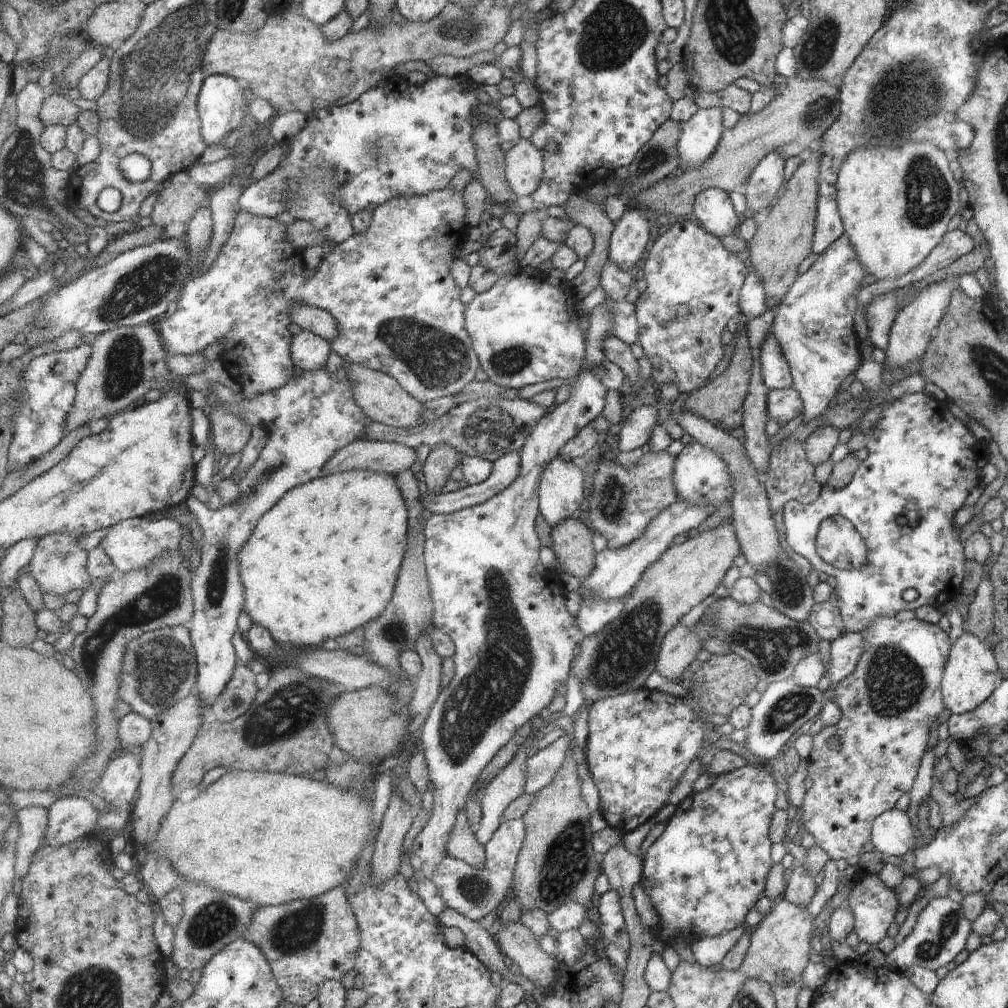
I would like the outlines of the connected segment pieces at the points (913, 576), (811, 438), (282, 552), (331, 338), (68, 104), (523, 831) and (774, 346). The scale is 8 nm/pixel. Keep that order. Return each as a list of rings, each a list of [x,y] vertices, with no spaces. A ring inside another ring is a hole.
[[[925,391],[907,393],[888,401],[882,408],[875,429],[867,435],[868,456],[859,462],[849,483],[841,489],[823,486],[816,502],[805,504],[791,500],[784,505],[787,545],[810,562],[814,571],[834,576],[838,582],[834,588],[834,600],[844,623],[844,633],[861,633],[876,617],[894,618],[901,610],[915,611],[924,605],[944,606],[962,592],[965,556],[963,543],[952,532],[952,521],[972,488],[983,484],[982,468],[988,462],[989,444],[979,441],[960,419],[950,413],[946,403]],[[837,515],[849,520],[864,539],[866,564],[857,569],[837,569],[818,556],[815,538],[819,526],[824,518]],[[907,588],[918,592],[918,598],[911,603],[902,599],[902,592]]]
[[[824,423],[813,430],[803,442],[804,450],[810,464],[815,468],[831,458],[834,447],[840,442],[837,428]]]
[[[357,470],[328,476],[319,475],[312,482],[291,490],[268,514],[262,517],[253,537],[242,547],[241,575],[245,582],[247,596],[245,611],[251,616],[254,625],[265,626],[282,647],[288,645],[288,649],[292,650],[320,647],[330,638],[337,640],[353,633],[356,629],[365,627],[369,622],[380,618],[393,601],[408,553],[410,521],[409,503],[406,502],[397,476],[390,473]]]
[[[295,305],[291,317],[293,322],[304,331],[315,332],[317,335],[323,336],[329,343],[335,343],[341,338],[341,324],[326,309],[310,305]]]
[[[50,93],[41,115],[47,126],[63,124],[71,127],[79,122],[83,112],[84,110],[74,102],[72,97]]]
[[[525,819],[506,820],[492,842],[487,844],[487,863],[481,869],[460,858],[446,857],[436,869],[432,880],[438,885],[449,906],[475,921],[486,918],[494,910],[499,912],[514,893],[517,866],[521,861],[521,852],[525,848],[528,834]]]
[[[772,332],[761,346],[759,359],[761,360],[763,381],[770,390],[792,388],[793,378],[788,361],[782,354],[780,345]]]

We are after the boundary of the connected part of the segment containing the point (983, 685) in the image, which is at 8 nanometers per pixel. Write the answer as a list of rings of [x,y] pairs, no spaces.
[[[964,632],[951,646],[941,680],[941,693],[945,708],[952,715],[961,715],[978,708],[996,688],[996,672],[999,668],[991,645]]]

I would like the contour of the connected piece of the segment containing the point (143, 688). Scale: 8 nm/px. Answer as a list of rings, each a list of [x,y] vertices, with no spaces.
[[[178,625],[143,634],[127,648],[121,674],[121,698],[133,711],[151,721],[168,708],[174,708],[196,692],[199,681],[199,660],[190,626]]]

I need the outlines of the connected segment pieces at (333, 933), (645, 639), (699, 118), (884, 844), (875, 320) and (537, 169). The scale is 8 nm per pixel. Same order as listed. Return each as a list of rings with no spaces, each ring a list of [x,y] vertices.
[[[338,887],[329,893],[313,899],[300,899],[282,906],[260,906],[253,918],[251,929],[246,940],[259,946],[268,957],[280,986],[284,989],[286,1000],[303,1007],[312,1004],[319,998],[322,985],[329,980],[342,981],[343,978],[357,969],[361,952],[361,924],[346,892],[346,887]]]
[[[733,523],[704,531],[681,545],[672,545],[630,594],[620,618],[581,642],[581,655],[574,659],[571,673],[582,686],[585,700],[591,705],[646,689],[648,678],[659,670],[666,636],[684,616],[697,613],[698,604],[718,588],[740,552]]]
[[[699,109],[692,120],[684,123],[679,145],[683,164],[678,169],[697,167],[711,157],[723,133],[723,109]]]
[[[894,807],[876,817],[871,828],[871,843],[887,859],[904,856],[908,850],[918,850],[918,838],[904,811]]]
[[[908,285],[899,288],[896,292],[890,291],[880,296],[874,297],[873,301],[870,301],[866,307],[866,324],[868,326],[867,340],[876,348],[880,348],[885,351],[888,344],[889,334],[891,331],[891,324],[894,322],[896,315],[906,306],[910,300],[912,285]]]
[[[522,139],[507,152],[507,177],[518,196],[532,196],[545,175],[545,156],[532,139]]]

